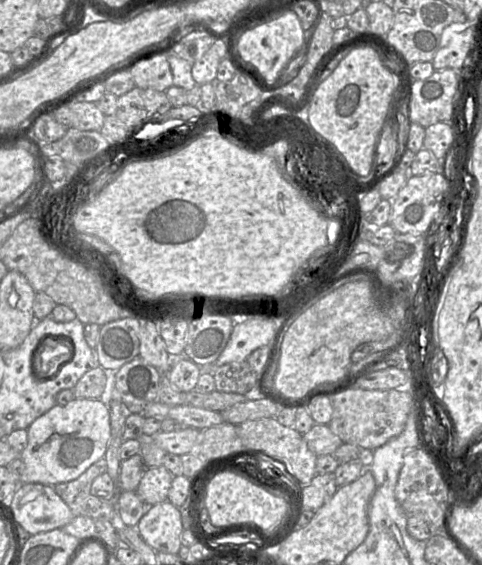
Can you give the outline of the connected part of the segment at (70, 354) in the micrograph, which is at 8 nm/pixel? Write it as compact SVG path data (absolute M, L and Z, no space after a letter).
M67 338L56 339L59 339L59 342L54 345L43 342L38 349L35 349L35 372L40 375L37 380L41 380L41 377L49 377L57 370L61 372L61 369L74 358L73 343Z

